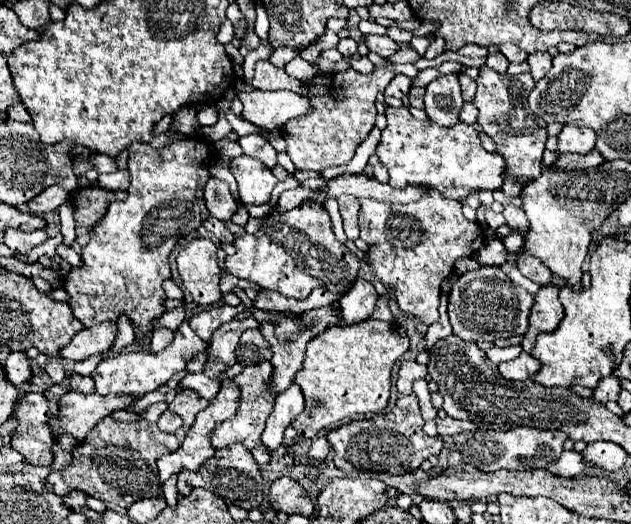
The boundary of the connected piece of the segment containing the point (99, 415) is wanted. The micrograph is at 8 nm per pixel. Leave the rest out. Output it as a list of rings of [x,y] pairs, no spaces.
[[[70,391],[60,399],[58,419],[50,419],[50,429],[56,433],[70,433],[78,443],[84,441],[88,431],[114,411],[130,409],[136,403],[134,395],[84,395]]]

